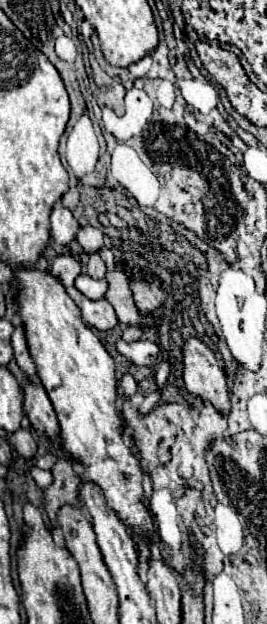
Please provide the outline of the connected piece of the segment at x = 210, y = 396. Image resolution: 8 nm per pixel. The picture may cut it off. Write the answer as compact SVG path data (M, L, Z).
M189 337L185 341L185 387L193 397L211 403L219 413L227 415L231 411L227 377L221 363L215 359L213 351L199 341Z

